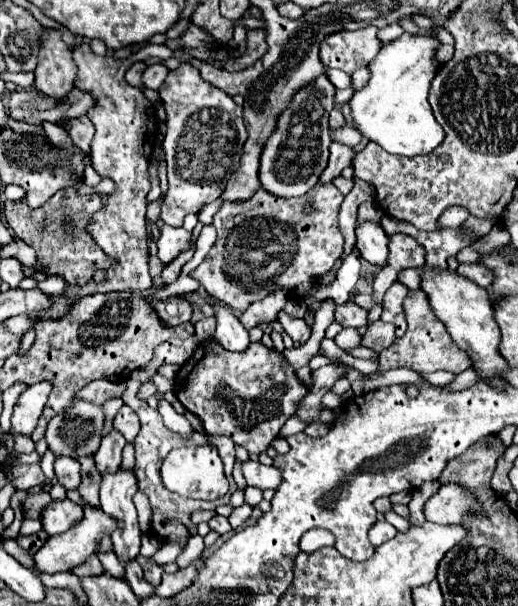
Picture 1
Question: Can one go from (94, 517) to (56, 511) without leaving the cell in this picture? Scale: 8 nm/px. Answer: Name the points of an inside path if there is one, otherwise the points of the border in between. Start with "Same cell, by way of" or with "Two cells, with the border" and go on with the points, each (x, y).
Two cells, with the border (49, 537), (64, 534), (83, 519), (83, 509), (72, 500), (67, 499)

